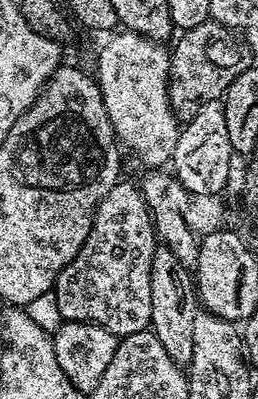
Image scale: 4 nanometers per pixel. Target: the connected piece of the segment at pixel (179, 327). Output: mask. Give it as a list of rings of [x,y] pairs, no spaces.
[[[163,247],[157,248],[150,267],[150,330],[174,363],[187,367],[194,353],[194,319],[198,312],[198,298],[189,266],[180,262],[173,253]]]

